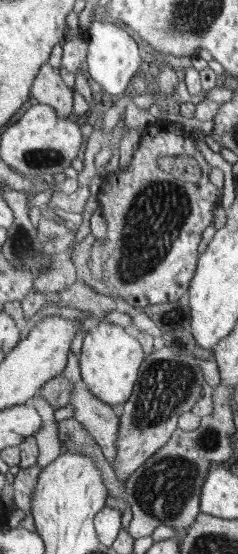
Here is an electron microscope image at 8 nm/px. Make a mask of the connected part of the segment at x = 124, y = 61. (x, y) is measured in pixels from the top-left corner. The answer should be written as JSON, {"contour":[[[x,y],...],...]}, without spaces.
{"contour":[[[97,21],[92,22],[91,28],[84,34],[87,39],[87,69],[89,69],[91,79],[107,93],[111,93],[114,98],[118,98],[119,93],[127,89],[131,77],[135,75],[139,67],[141,57],[139,57],[139,47],[135,39],[120,26]]]}

